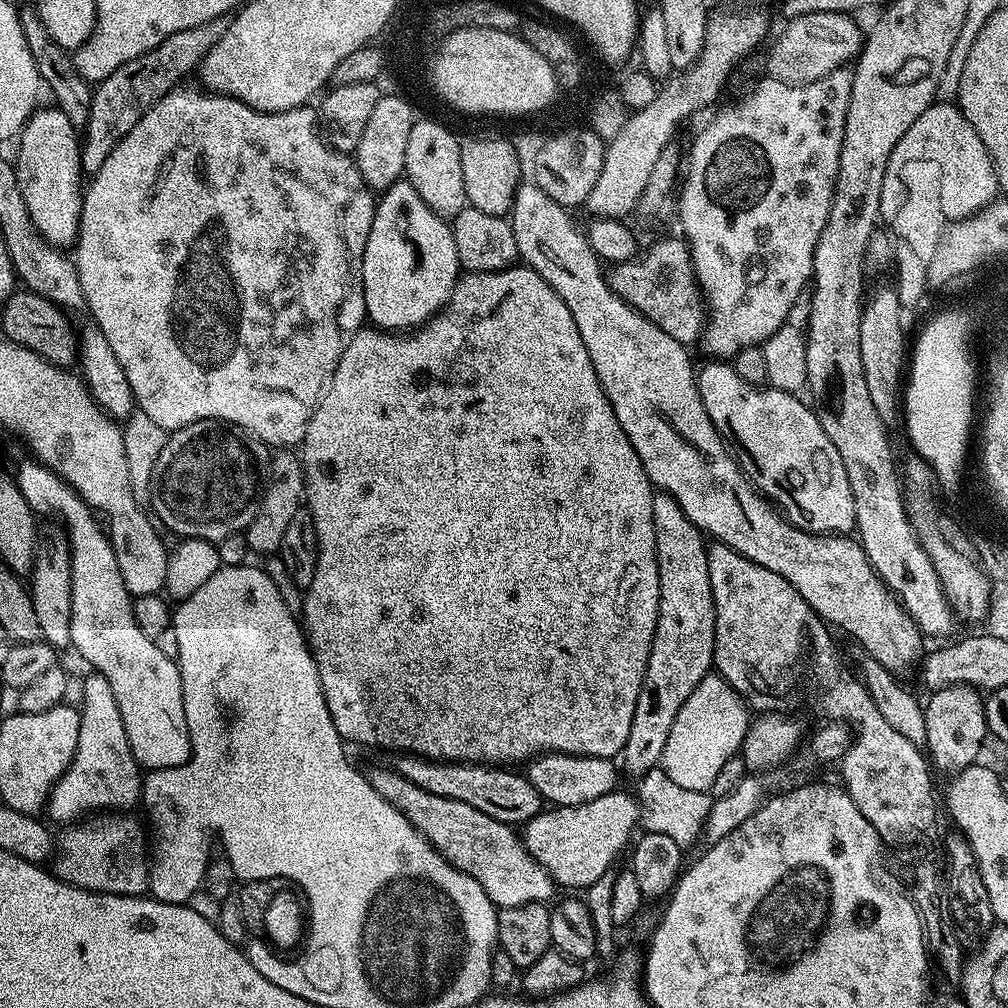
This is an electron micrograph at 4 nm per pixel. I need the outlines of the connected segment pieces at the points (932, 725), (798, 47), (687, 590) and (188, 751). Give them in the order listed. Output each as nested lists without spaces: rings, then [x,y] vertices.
[[[947,684],[945,688],[935,689],[929,696],[932,697],[928,701],[925,699],[922,704],[926,722],[923,747],[931,767],[937,773],[940,771],[947,774],[966,770],[981,759],[984,739],[987,741],[990,736],[984,713],[984,696],[968,684]]]
[[[819,12],[787,21],[783,25],[784,33],[777,38],[768,56],[767,75],[787,84],[809,84],[855,61],[862,47],[862,28],[860,32],[852,20],[855,19],[843,12]]]
[[[657,491],[652,497],[652,505],[654,506],[654,542],[656,543],[656,561],[658,562],[658,582],[660,583],[660,613],[656,619],[656,629],[654,630],[654,642],[650,650],[650,658],[648,659],[648,671],[644,673],[644,681],[640,687],[638,694],[638,702],[634,706],[634,722],[630,722],[630,738],[626,738],[626,746],[622,753],[622,766],[633,772],[633,777],[639,778],[644,772],[659,765],[662,758],[662,750],[666,750],[666,738],[670,738],[670,726],[674,726],[674,718],[678,718],[678,710],[682,710],[682,706],[686,702],[686,698],[690,698],[690,694],[694,694],[694,690],[698,686],[698,682],[702,682],[704,676],[709,675],[713,671],[714,665],[714,598],[710,590],[710,570],[708,569],[708,544],[706,543],[705,533],[700,531],[698,526],[694,526],[694,522],[690,522],[690,518],[686,518],[686,514],[682,514],[682,506],[678,506],[678,502],[674,502],[674,498],[669,492]]]
[[[120,592],[120,596],[116,596],[116,604],[72,604],[71,647],[80,648],[80,656],[89,664],[89,669],[102,673],[110,682],[110,690],[114,690],[122,722],[126,726],[126,738],[130,742],[130,750],[141,769],[177,768],[187,764],[192,758],[192,743],[188,737],[182,702],[180,665],[175,660],[166,658],[166,654],[158,650],[156,642],[146,634],[142,634],[136,615],[132,613],[133,603],[133,597],[129,596],[128,592]]]

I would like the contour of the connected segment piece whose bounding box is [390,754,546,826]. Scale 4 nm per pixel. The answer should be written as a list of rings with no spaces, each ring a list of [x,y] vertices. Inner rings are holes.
[[[396,754],[391,759],[391,767],[395,768],[402,778],[410,778],[414,786],[422,786],[422,790],[430,790],[430,794],[438,794],[442,798],[466,802],[474,806],[474,810],[482,810],[482,814],[503,824],[523,826],[533,820],[546,804],[538,790],[530,786],[527,775],[520,773],[519,776],[516,770],[509,770],[504,766],[454,764],[411,754]]]

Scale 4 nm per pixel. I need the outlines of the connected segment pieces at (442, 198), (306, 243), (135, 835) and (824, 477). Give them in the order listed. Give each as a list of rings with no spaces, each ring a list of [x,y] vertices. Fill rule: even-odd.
[[[417,119],[406,141],[404,176],[418,190],[422,202],[434,210],[434,214],[451,218],[468,204],[466,186],[462,182],[462,154],[460,140],[444,124],[436,120]]]
[[[195,86],[196,88],[184,87],[173,88],[157,104],[152,104],[150,110],[146,110],[144,117],[134,126],[134,130],[130,130],[130,134],[126,134],[126,138],[122,138],[122,142],[118,142],[118,146],[114,146],[110,158],[106,158],[106,162],[102,162],[102,170],[95,172],[89,179],[92,181],[89,184],[87,181],[86,187],[83,189],[80,205],[80,233],[76,236],[74,245],[74,251],[76,251],[74,263],[82,286],[84,302],[87,311],[92,311],[91,319],[100,327],[102,334],[106,334],[106,342],[110,342],[110,350],[114,350],[114,354],[130,382],[135,407],[144,412],[147,418],[156,422],[158,426],[167,430],[175,430],[203,420],[223,420],[225,424],[233,424],[244,429],[248,435],[255,436],[256,439],[273,449],[292,450],[303,445],[306,430],[310,426],[310,418],[316,412],[320,397],[323,396],[324,389],[328,387],[328,381],[331,380],[334,370],[338,366],[345,344],[361,328],[365,327],[362,258],[366,250],[366,242],[370,238],[370,226],[374,222],[377,197],[362,178],[355,159],[347,152],[337,152],[322,135],[321,129],[320,132],[316,129],[318,112],[317,109],[315,112],[312,106],[291,108],[289,112],[260,112],[256,108],[251,108],[249,104],[236,100],[233,96],[221,96],[219,92],[209,92],[200,86]]]
[[[100,814],[83,822],[73,823],[59,833],[51,871],[60,880],[76,888],[85,888],[91,892],[105,892],[119,896],[142,896],[148,892],[148,873],[150,871],[150,848],[146,843],[146,832],[140,829],[132,814]]]
[[[708,362],[699,365],[696,373],[696,389],[706,406],[710,422],[728,445],[748,483],[767,498],[784,519],[803,532],[813,534],[848,534],[855,529],[854,494],[850,490],[850,478],[846,478],[846,466],[842,466],[842,454],[838,454],[834,442],[826,438],[826,430],[818,422],[815,411],[799,399],[799,395],[783,392],[771,386],[757,386],[738,378],[735,367],[728,362]]]

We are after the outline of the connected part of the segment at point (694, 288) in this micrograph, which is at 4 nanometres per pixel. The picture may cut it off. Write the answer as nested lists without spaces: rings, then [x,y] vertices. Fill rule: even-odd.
[[[683,239],[660,240],[648,253],[617,264],[607,273],[608,284],[634,310],[638,310],[654,326],[666,330],[679,344],[692,346],[701,339],[706,327],[706,301],[696,280],[692,253]]]

